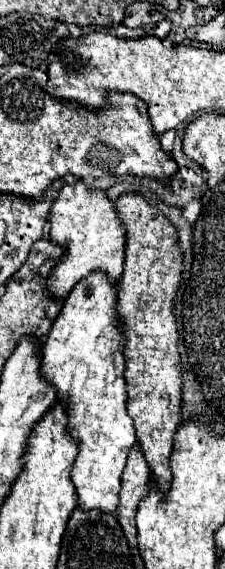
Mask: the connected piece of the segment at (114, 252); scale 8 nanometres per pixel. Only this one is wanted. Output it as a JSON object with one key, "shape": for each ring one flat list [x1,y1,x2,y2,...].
{"shape":[[83,180,75,184,65,184,59,190,59,196,53,202,49,224,51,224,51,240,65,248,65,256,53,268,47,290,57,296,65,298,69,290,87,274,95,270,103,270,113,280,119,280,123,274,123,260,125,260,125,228,123,222,117,220,115,204,107,198,103,190,95,190,85,186]]}

